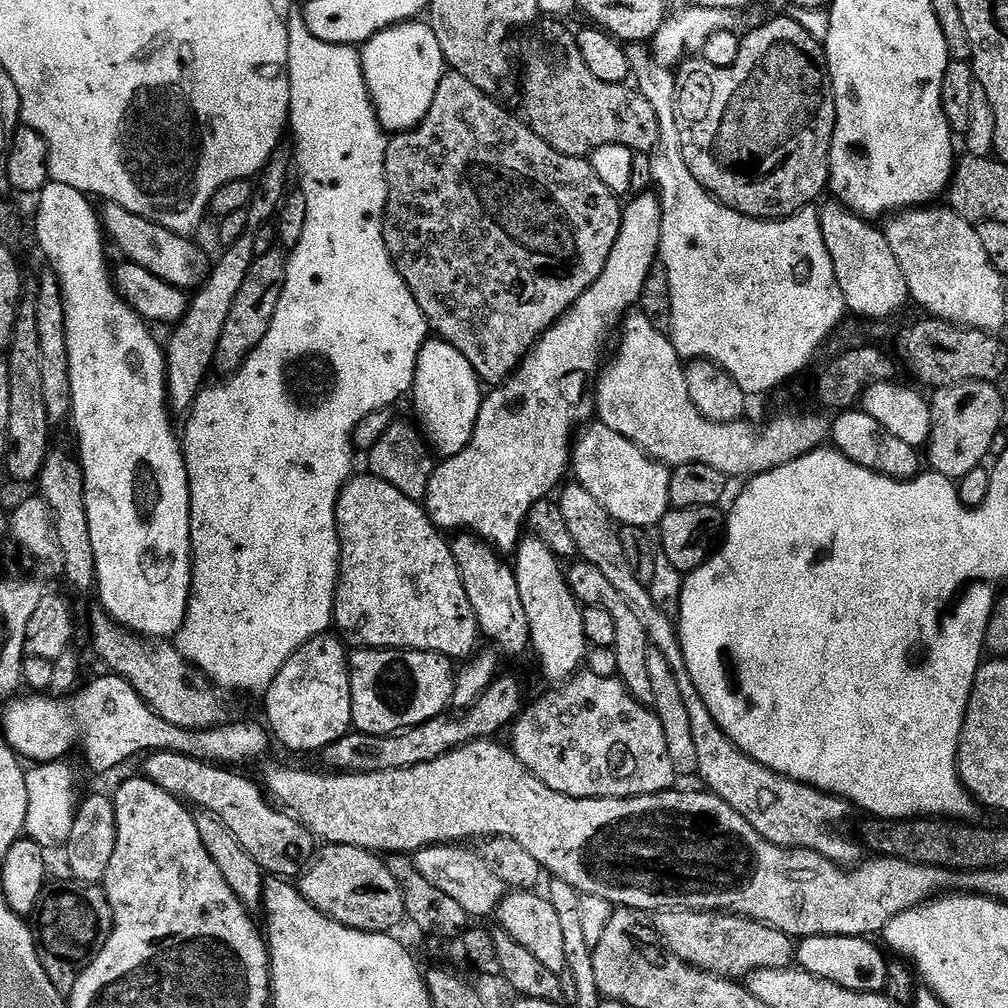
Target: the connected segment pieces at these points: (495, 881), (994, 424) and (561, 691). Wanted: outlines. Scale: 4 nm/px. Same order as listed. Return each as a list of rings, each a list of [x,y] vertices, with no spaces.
[[[438,844],[430,848],[422,848],[414,856],[414,867],[416,872],[426,882],[430,882],[442,894],[447,894],[462,906],[462,910],[468,912],[469,917],[476,916],[491,917],[496,907],[500,905],[506,894],[502,878],[494,878],[486,862],[482,862],[479,851],[472,852],[468,846],[453,846],[451,844]]]
[[[968,380],[931,393],[932,429],[926,445],[926,464],[935,475],[958,482],[985,463],[992,443],[1000,436],[1000,419],[1006,407],[1006,400],[996,388],[995,383],[986,380]]]
[[[581,670],[572,679],[563,681],[562,686],[553,688],[556,689],[553,692],[546,693],[545,696],[538,697],[529,708],[527,705],[520,715],[516,717],[510,728],[510,733],[512,732],[512,741],[510,741],[512,752],[518,758],[518,762],[522,762],[522,766],[526,766],[526,770],[530,770],[530,774],[534,774],[534,778],[538,778],[546,786],[550,786],[550,790],[558,790],[562,794],[573,796],[579,800],[582,798],[597,800],[598,798],[653,796],[659,792],[669,791],[675,785],[672,783],[677,783],[678,777],[674,770],[674,762],[670,762],[670,746],[666,746],[666,730],[662,730],[662,722],[659,716],[656,715],[651,707],[638,703],[628,693],[628,687],[619,678],[612,674],[599,676],[596,672]]]

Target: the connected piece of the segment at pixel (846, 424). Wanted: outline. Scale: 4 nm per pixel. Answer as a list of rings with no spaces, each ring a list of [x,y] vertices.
[[[844,410],[830,424],[830,440],[836,451],[841,452],[850,462],[870,470],[874,474],[889,476],[895,480],[913,480],[922,471],[921,449],[902,442],[898,434],[890,434],[886,426],[882,426],[870,414],[863,410]]]

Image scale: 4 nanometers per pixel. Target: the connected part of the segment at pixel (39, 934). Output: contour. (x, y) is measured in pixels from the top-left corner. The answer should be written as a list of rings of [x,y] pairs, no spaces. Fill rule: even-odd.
[[[73,878],[65,879],[57,884],[45,883],[32,911],[30,923],[46,978],[54,982],[57,990],[68,994],[74,982],[78,982],[93,958],[100,953],[102,946],[106,946],[112,933],[112,911],[108,895],[99,883],[84,884]]]

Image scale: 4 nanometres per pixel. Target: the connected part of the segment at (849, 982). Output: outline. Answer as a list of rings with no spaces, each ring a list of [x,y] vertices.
[[[805,936],[795,945],[794,960],[805,972],[838,982],[846,990],[884,992],[888,986],[889,961],[884,960],[885,949],[872,943],[876,942],[867,936]]]

